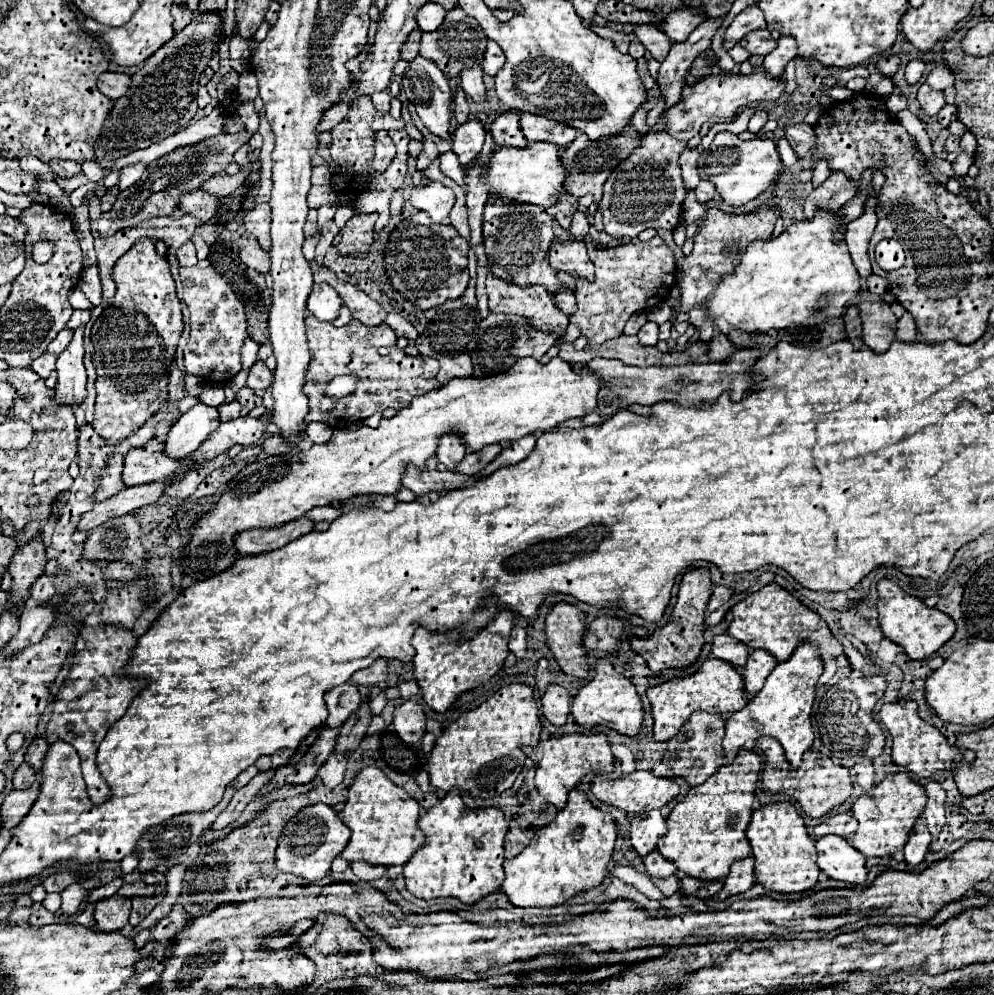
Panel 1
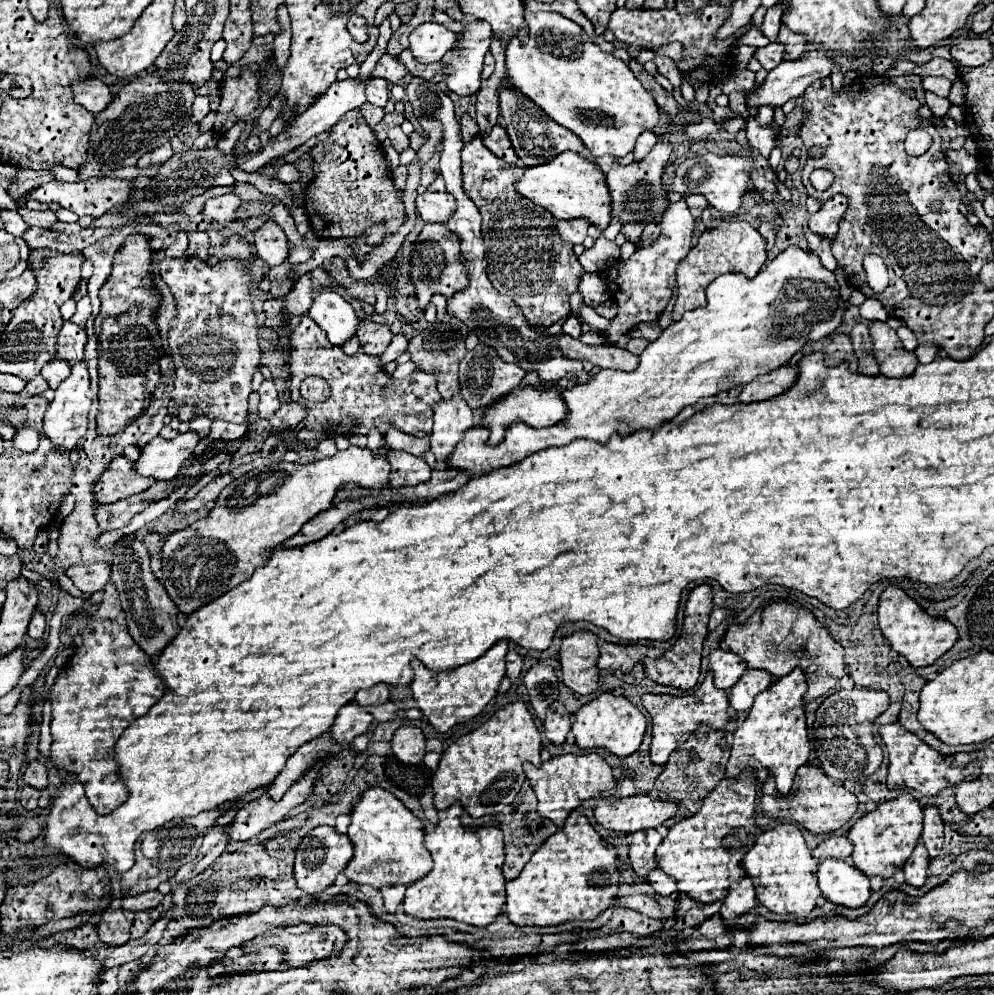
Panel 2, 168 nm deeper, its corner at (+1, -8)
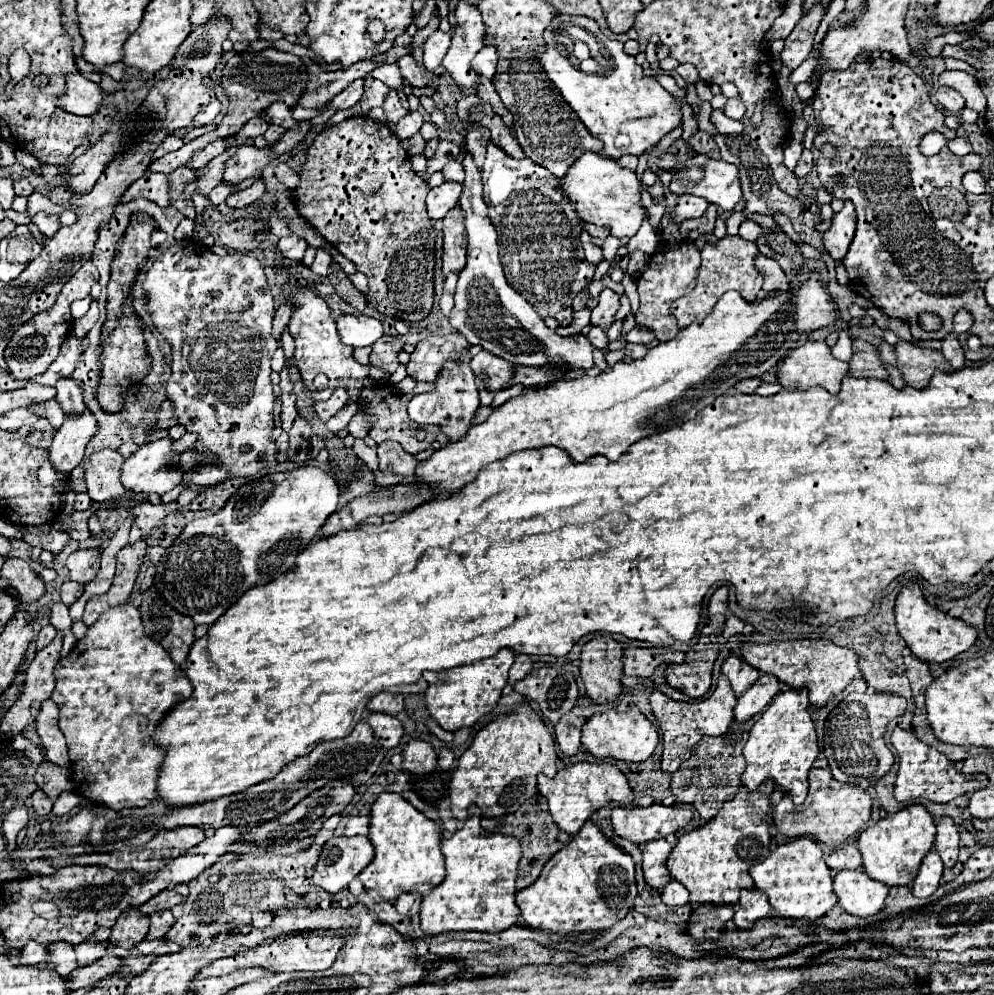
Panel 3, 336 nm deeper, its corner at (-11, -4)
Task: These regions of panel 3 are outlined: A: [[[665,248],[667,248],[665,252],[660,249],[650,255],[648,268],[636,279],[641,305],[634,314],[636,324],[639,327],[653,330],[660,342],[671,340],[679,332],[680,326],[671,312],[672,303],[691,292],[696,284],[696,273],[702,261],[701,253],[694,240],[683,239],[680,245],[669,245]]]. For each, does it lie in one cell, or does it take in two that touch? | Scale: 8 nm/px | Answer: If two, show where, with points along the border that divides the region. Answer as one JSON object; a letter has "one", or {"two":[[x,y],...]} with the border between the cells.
{"A":"one"}

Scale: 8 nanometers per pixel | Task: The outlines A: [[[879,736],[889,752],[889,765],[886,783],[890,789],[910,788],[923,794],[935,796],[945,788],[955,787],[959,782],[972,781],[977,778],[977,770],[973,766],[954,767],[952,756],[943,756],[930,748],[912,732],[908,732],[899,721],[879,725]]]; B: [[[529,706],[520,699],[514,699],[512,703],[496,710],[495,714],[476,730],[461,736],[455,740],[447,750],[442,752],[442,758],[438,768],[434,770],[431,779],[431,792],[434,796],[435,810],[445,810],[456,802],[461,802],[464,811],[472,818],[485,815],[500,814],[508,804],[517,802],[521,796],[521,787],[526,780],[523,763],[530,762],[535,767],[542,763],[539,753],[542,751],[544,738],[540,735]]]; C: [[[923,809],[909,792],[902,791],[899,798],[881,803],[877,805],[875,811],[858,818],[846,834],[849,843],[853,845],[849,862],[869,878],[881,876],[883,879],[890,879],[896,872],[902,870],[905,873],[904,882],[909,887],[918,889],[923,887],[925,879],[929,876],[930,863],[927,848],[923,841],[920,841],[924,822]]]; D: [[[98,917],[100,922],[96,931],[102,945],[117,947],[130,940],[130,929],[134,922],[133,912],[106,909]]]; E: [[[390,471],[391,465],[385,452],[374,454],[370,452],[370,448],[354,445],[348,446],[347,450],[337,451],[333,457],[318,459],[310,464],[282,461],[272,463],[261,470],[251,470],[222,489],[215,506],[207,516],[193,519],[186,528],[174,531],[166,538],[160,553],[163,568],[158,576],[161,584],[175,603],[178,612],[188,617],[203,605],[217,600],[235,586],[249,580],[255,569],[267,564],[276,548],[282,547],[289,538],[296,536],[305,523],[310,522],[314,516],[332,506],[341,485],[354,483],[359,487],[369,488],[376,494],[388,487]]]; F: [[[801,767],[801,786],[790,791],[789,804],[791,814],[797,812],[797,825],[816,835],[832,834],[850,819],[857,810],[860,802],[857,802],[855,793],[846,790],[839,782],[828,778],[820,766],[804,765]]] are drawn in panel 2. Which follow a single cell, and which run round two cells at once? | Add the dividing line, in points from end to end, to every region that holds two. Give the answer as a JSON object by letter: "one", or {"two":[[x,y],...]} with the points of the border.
{"A":"one","B":"one","C":{"two":[[920,841],[904,862],[902,869]]},"D":"one","E":"one","F":"one"}

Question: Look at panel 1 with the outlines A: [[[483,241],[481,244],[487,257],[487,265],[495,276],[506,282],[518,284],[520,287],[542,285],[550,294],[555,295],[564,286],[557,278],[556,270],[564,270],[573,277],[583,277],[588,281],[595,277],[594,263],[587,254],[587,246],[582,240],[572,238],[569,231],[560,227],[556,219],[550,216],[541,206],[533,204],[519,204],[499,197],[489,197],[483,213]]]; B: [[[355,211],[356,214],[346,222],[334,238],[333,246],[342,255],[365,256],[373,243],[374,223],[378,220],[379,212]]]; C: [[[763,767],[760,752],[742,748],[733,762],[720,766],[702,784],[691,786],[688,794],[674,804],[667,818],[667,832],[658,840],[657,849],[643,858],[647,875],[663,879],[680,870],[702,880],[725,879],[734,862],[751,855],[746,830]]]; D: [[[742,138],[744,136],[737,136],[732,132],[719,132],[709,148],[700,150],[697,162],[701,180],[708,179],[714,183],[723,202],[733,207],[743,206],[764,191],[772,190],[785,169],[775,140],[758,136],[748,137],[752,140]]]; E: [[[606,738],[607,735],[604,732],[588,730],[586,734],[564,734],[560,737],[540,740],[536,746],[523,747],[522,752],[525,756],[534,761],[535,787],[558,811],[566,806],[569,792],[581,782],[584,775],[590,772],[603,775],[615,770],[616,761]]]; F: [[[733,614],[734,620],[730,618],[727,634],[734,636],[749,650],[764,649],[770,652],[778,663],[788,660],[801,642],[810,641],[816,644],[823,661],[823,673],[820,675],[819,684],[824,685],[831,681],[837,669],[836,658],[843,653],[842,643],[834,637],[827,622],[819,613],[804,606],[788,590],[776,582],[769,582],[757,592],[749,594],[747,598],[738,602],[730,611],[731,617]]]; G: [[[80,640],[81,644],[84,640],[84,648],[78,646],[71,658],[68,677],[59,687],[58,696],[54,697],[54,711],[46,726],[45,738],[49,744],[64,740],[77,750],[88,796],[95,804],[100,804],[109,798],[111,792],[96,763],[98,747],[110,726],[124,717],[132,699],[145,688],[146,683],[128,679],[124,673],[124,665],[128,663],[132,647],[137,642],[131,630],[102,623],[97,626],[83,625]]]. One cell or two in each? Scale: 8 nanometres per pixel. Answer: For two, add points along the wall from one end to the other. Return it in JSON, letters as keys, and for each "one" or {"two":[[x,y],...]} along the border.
{"A":{"two":[[570,237],[565,239],[555,238],[550,243],[546,254],[547,260],[555,270]]},"B":"one","C":{"two":[[657,848],[665,858],[670,859],[675,864],[677,869]]},"D":"one","E":"one","F":"one","G":"one"}

